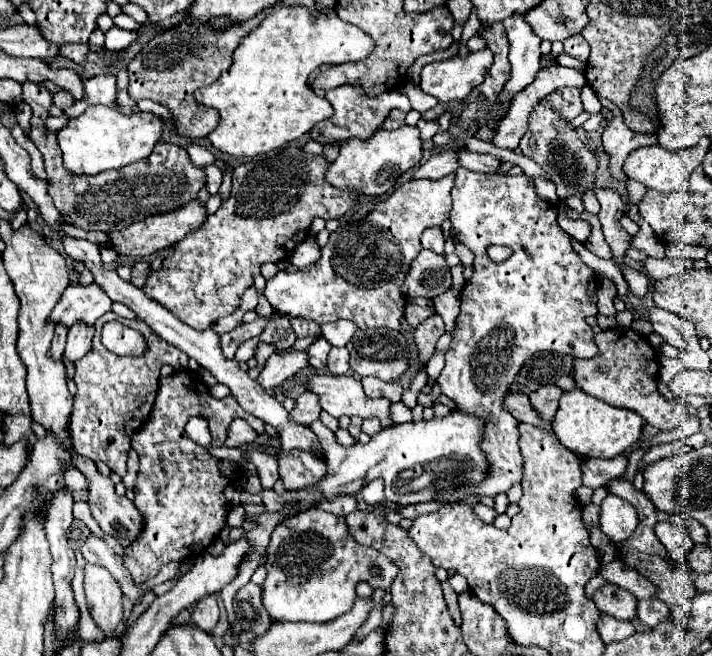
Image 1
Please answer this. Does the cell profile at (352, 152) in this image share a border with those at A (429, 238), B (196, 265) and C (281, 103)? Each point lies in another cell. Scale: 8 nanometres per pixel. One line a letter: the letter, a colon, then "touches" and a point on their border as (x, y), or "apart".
A: apart
B: touches (339, 187)
C: apart

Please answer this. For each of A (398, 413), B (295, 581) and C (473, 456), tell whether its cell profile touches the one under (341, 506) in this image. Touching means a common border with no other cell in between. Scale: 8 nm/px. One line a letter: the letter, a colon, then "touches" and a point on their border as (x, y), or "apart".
A: apart
B: touches (329, 512)
C: touches (333, 497)

